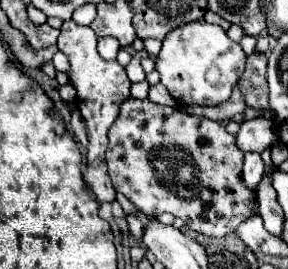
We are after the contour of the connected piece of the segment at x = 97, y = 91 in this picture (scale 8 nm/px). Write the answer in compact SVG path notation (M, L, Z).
M74 20L62 22L60 36L58 36L58 50L64 52L70 60L68 78L78 90L76 106L84 118L84 124L86 124L88 170L84 174L84 182L94 190L94 194L100 202L112 202L116 198L116 190L112 188L110 178L108 178L108 166L104 160L104 152L108 146L108 130L120 114L120 104L130 98L132 84L128 82L126 70L116 60L106 62L100 58L100 54L96 50L96 34L90 26L80 26Z

